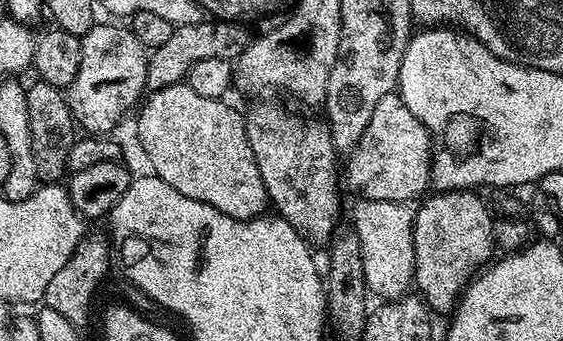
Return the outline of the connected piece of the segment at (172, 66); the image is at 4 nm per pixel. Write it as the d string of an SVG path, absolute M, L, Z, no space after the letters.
M199 19L192 20L190 25L181 25L175 28L173 35L169 38L169 43L165 43L165 47L154 50L150 54L147 63L147 89L154 91L156 89L164 89L170 85L180 84L186 78L190 69L195 63L199 63L203 59L217 59L238 58L239 54L243 52L243 46L248 44L249 37L242 33L240 26L235 23L228 23L215 19L203 19L207 21L199 21Z

